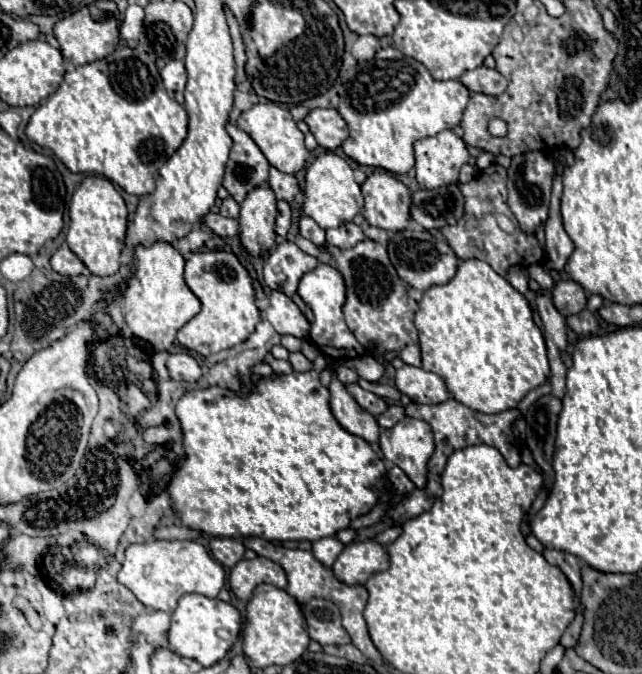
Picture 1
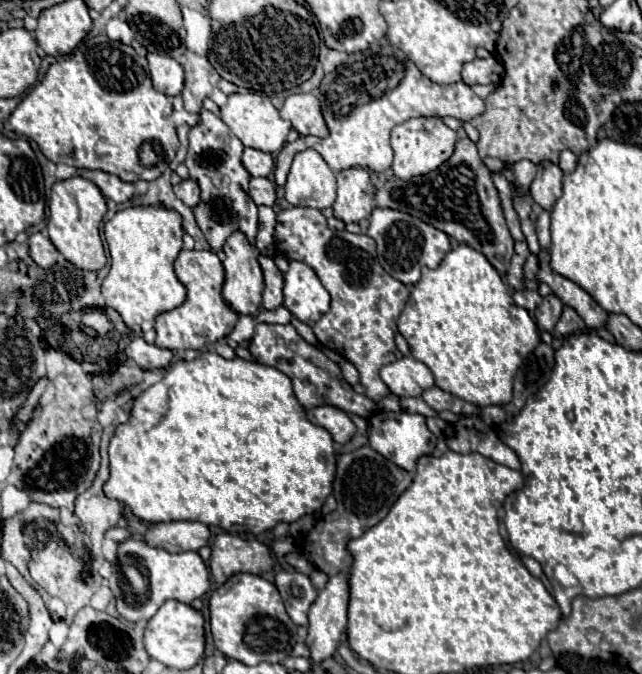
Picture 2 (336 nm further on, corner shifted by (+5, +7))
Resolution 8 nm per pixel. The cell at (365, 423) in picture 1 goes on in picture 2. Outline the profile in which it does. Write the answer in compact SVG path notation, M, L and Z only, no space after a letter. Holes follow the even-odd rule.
M317 406L317 408L311 408L307 412L307 418L315 426L325 428L331 434L333 442L337 442L337 444L347 444L353 438L353 434L355 434L355 424L339 408Z

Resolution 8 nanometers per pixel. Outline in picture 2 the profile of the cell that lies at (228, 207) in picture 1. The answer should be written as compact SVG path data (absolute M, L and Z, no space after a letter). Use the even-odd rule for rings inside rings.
M181 180L179 184L175 184L173 186L173 190L175 190L175 196L183 202L183 204L187 204L187 206L197 206L199 204L199 188L197 188L197 184L193 182L193 180Z

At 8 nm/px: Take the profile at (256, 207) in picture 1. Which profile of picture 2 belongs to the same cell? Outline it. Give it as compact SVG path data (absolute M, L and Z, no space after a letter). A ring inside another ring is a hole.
M235 232L225 248L225 284L223 300L239 314L253 316L261 306L263 274L257 264L257 250L247 242L241 232Z

